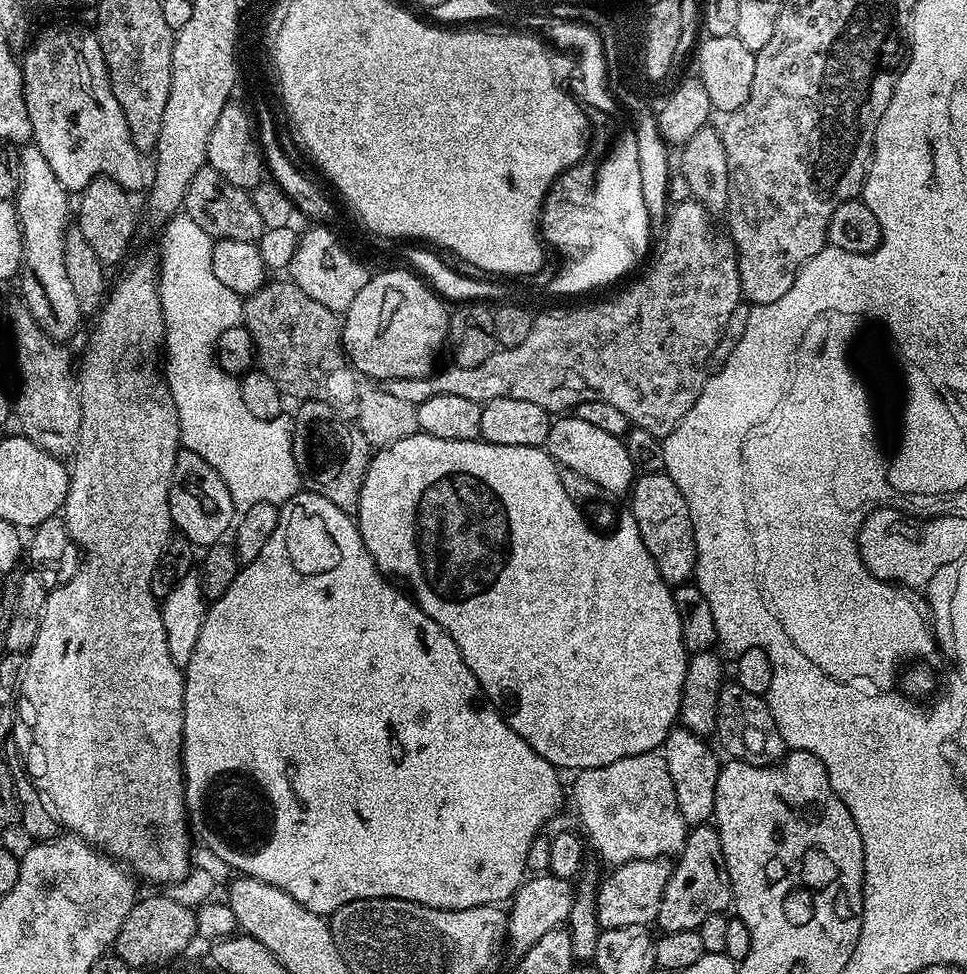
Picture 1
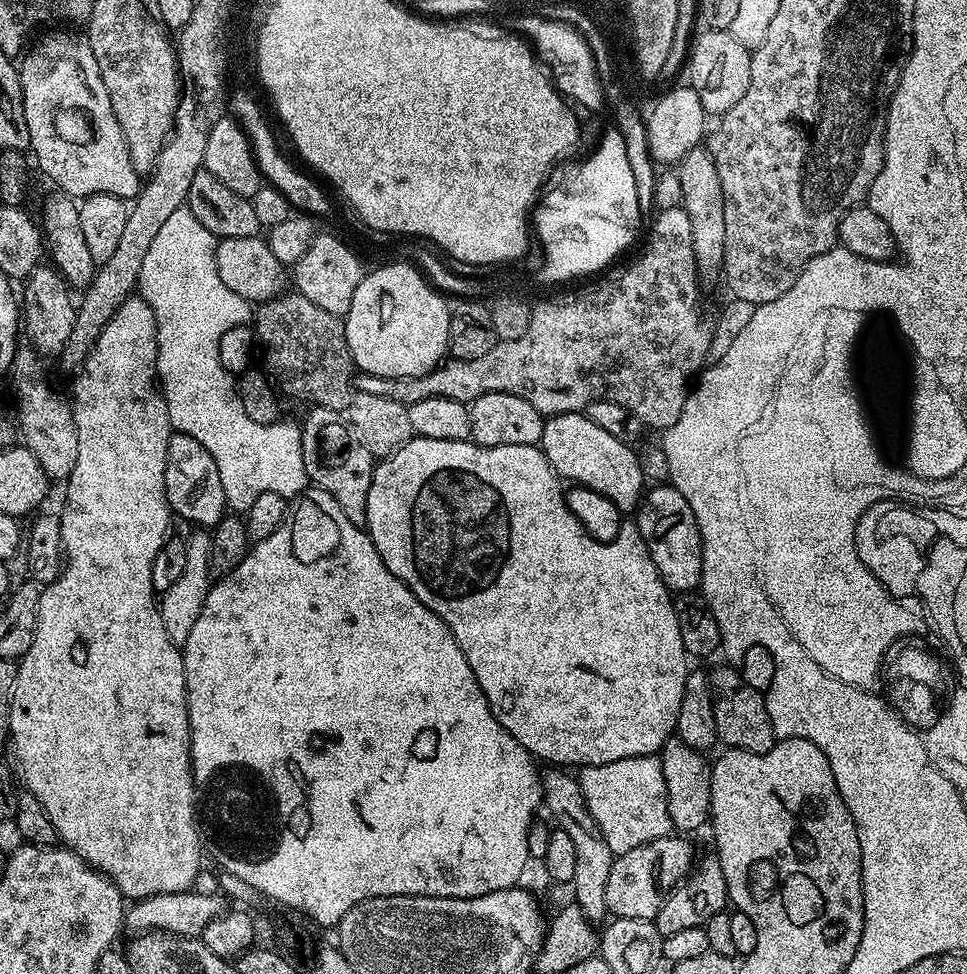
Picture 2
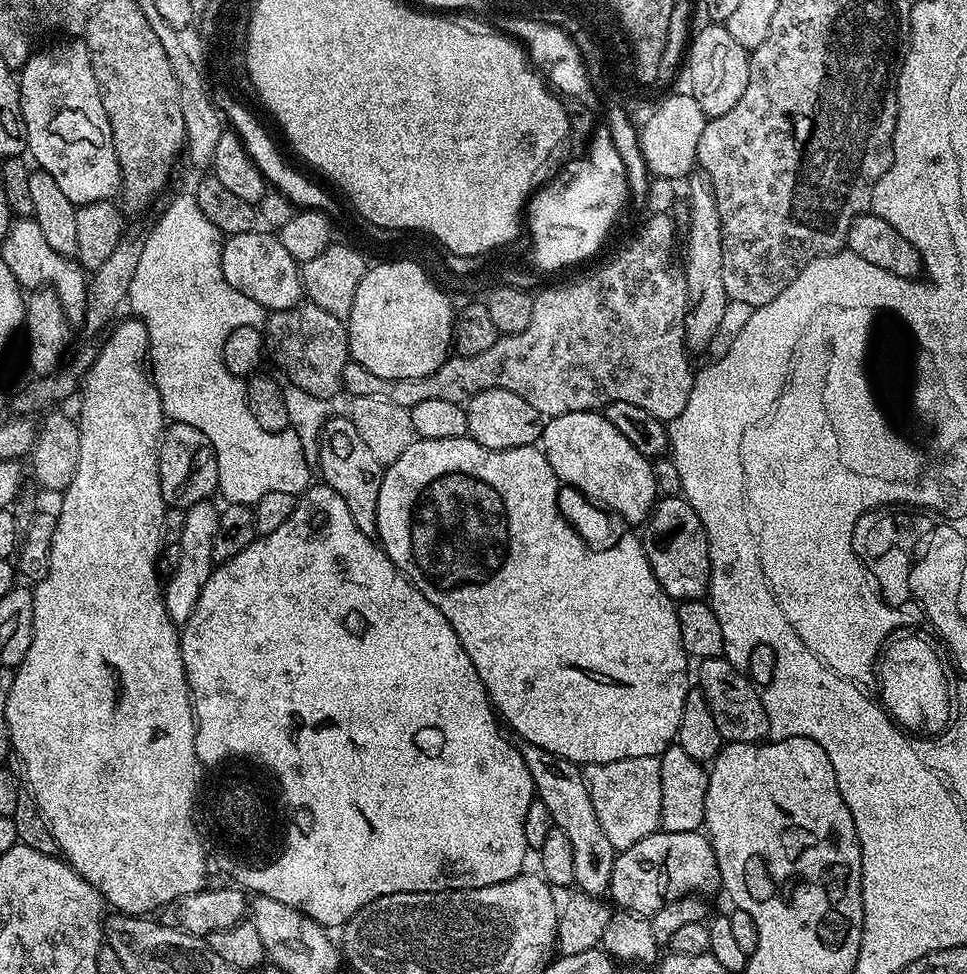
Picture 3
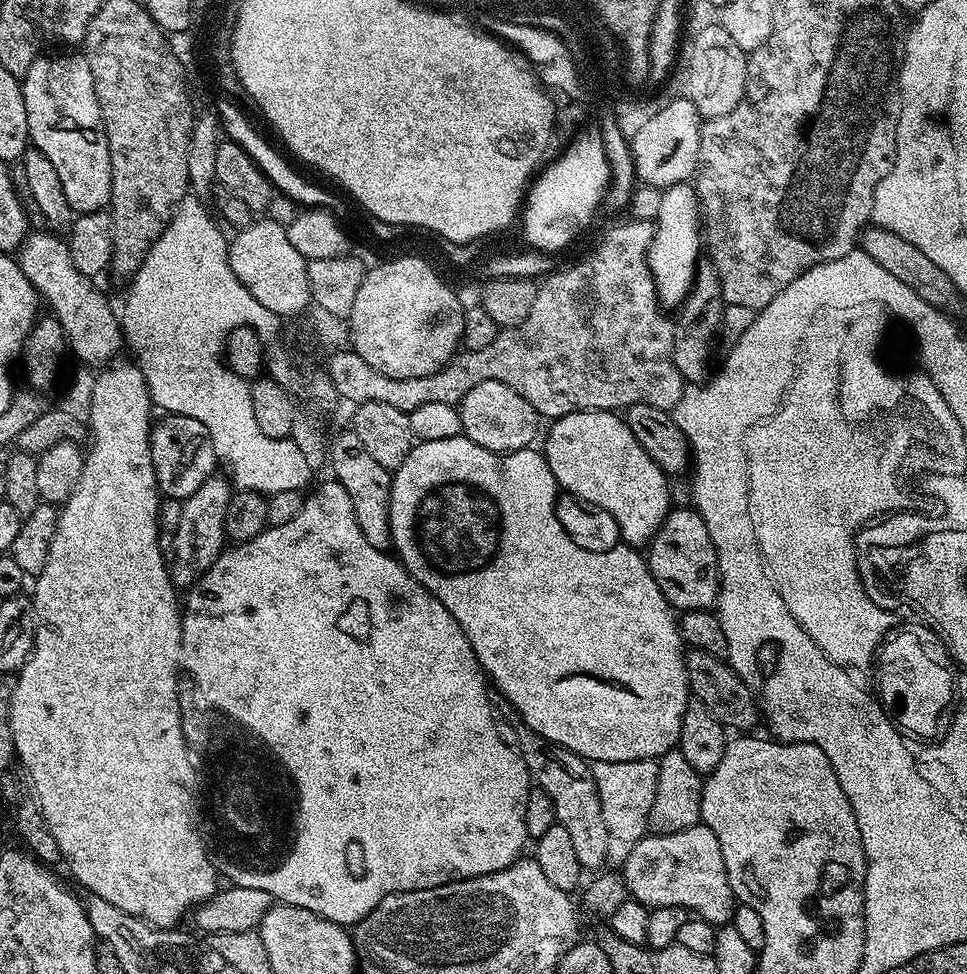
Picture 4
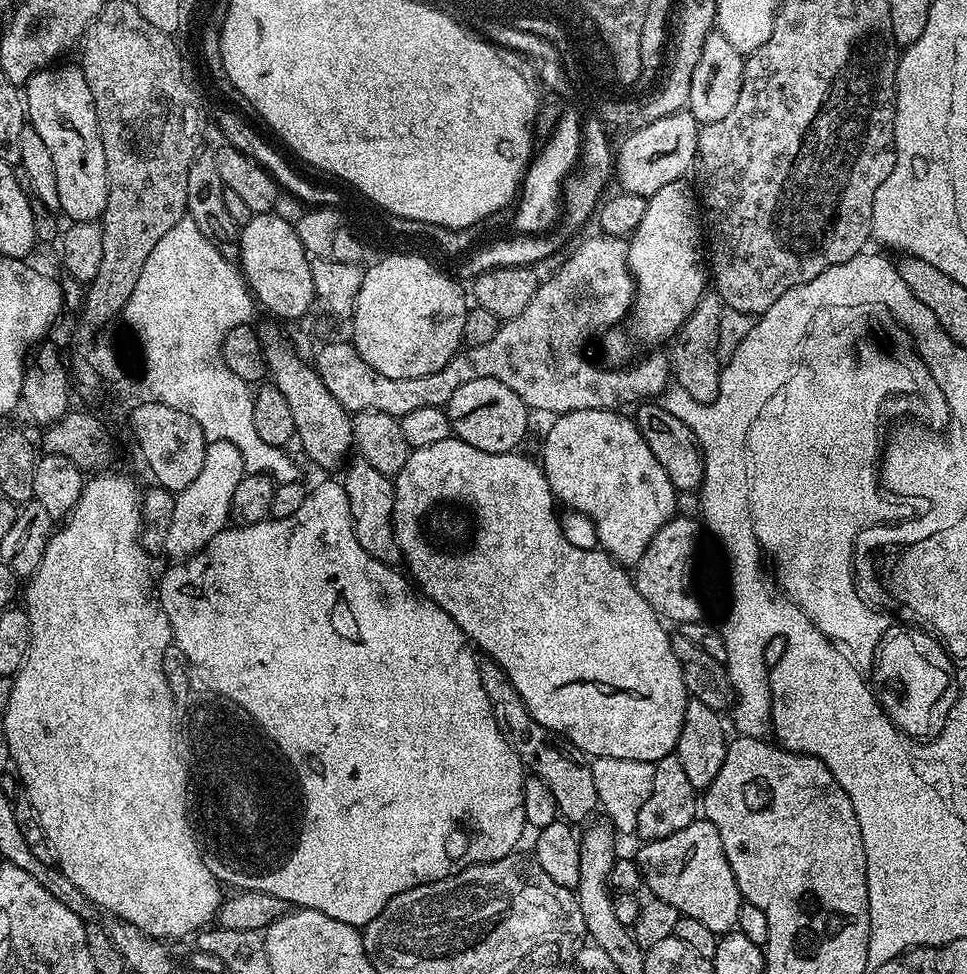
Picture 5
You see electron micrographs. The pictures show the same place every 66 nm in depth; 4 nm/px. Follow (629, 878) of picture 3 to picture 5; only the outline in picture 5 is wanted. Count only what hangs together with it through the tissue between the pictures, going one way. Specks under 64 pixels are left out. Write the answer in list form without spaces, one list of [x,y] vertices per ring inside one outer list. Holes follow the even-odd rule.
[[[697,818],[690,826],[678,830],[678,834],[670,834],[670,838],[650,840],[639,846],[640,853],[635,853],[634,859],[640,865],[643,883],[655,899],[674,906],[682,916],[698,918],[702,926],[714,933],[736,928],[742,897],[738,882],[734,882],[734,870],[726,862],[722,838],[718,838],[718,830],[710,821]]]

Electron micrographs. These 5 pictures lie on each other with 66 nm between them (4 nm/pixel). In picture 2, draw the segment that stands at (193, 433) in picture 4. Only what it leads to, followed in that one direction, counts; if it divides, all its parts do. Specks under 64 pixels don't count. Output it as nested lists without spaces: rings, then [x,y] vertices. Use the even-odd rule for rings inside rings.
[[[173,431],[168,439],[168,461],[166,462],[166,498],[168,507],[184,520],[196,524],[192,526],[215,526],[226,515],[228,499],[222,490],[222,478],[210,450],[202,446],[190,434]]]

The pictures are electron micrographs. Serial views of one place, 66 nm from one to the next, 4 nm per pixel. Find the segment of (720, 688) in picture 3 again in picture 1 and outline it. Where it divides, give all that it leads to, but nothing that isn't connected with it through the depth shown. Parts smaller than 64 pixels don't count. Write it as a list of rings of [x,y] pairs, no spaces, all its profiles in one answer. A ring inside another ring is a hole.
[[[735,682],[725,683],[718,694],[718,722],[714,736],[720,739],[721,746],[733,760],[774,764],[786,752],[782,734],[778,734],[778,726],[774,726],[774,714],[770,714],[767,699],[750,694],[750,690],[742,690],[742,686]]]

